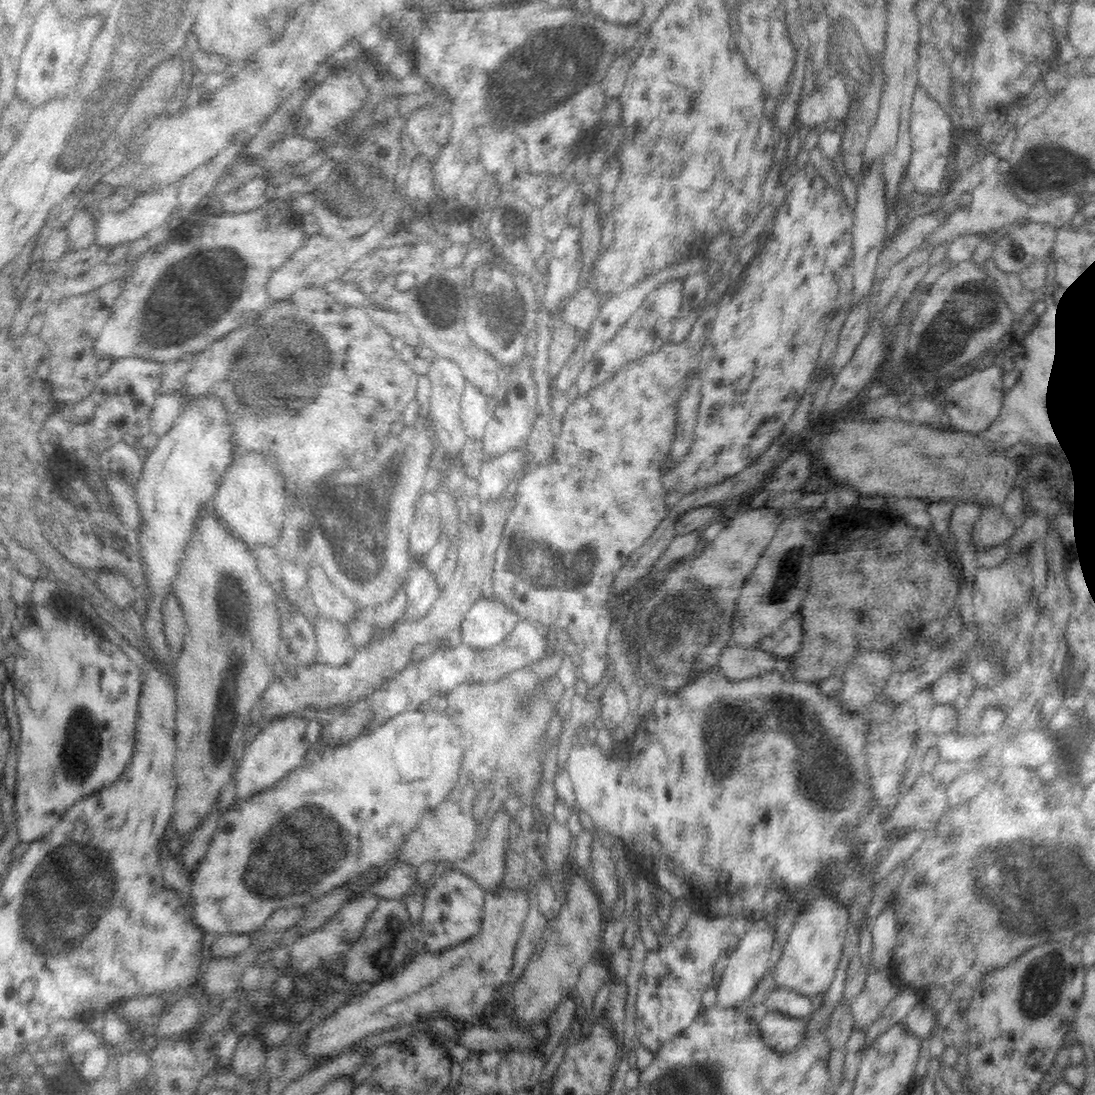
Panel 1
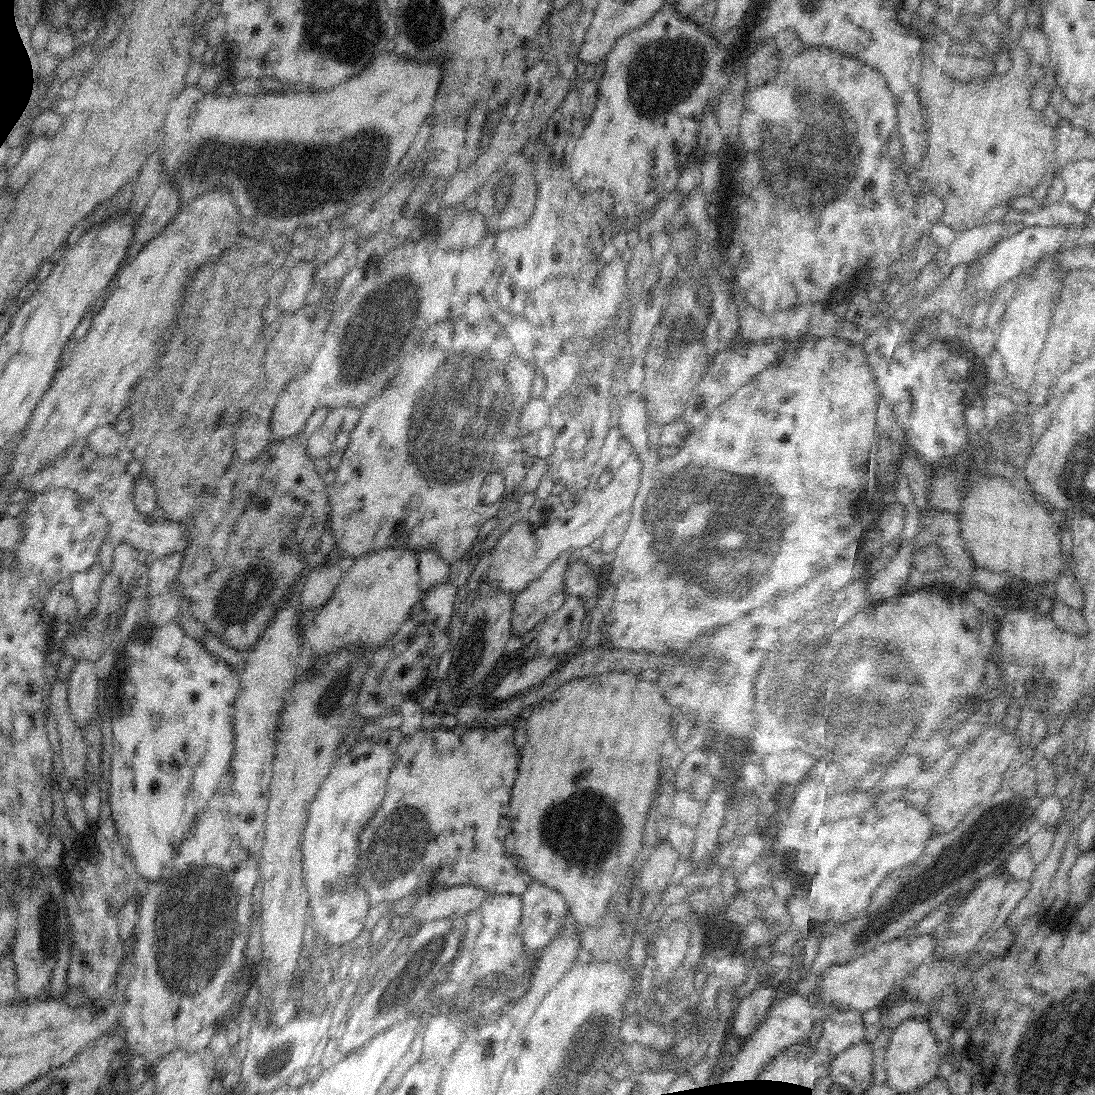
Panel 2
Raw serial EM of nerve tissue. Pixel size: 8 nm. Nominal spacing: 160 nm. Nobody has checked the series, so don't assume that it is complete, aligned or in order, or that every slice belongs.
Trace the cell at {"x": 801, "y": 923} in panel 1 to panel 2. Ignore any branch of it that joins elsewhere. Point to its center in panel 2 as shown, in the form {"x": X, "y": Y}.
{"x": 912, "y": 1054}

